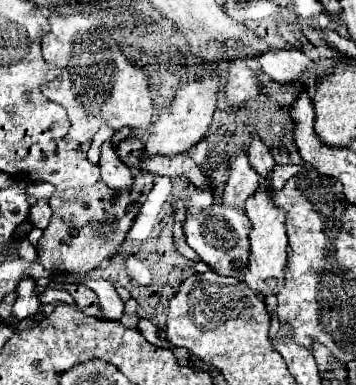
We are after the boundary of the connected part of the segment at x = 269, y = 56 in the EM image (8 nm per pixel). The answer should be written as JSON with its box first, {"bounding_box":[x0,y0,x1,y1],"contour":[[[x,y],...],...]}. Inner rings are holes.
{"bounding_box":[258,46,312,82],"contour":[[[292,46],[266,48],[266,52],[258,52],[258,62],[276,82],[296,82],[302,78],[306,68],[312,68],[310,58]]]}

